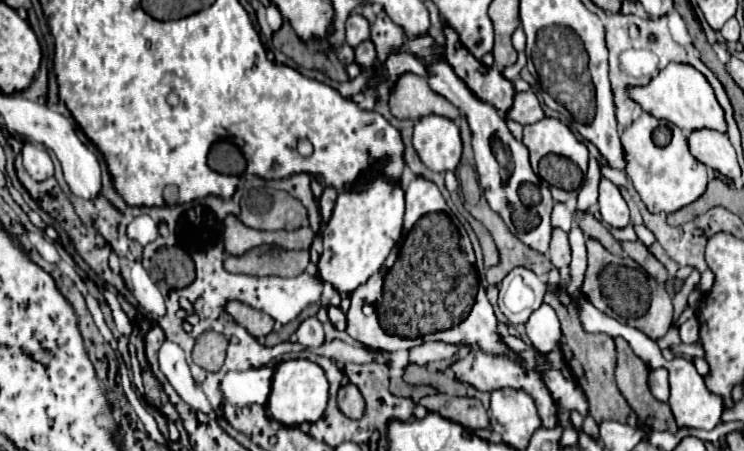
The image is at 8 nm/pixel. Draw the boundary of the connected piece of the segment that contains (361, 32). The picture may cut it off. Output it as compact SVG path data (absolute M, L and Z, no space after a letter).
M349 15L345 23L345 31L347 31L347 43L351 47L357 47L359 43L369 39L369 23L361 15Z

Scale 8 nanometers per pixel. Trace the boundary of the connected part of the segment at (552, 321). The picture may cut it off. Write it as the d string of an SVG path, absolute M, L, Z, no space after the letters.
M543 303L537 311L531 313L525 325L527 325L527 337L531 339L533 347L539 353L545 353L547 349L559 349L561 329L559 329L559 319L551 305Z

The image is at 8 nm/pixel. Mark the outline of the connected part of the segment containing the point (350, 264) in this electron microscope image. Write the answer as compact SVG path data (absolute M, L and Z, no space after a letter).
M377 173L371 175L371 181L365 181L355 189L341 191L337 195L333 215L323 229L323 253L317 263L319 279L323 283L331 283L341 295L351 295L361 283L381 269L383 261L401 239L403 211L403 189L383 181Z

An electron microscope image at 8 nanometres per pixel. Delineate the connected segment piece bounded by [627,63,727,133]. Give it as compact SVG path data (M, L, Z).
M669 63L665 69L659 71L657 77L653 77L645 87L627 87L627 97L633 99L643 111L657 119L665 119L683 131L687 129L715 129L725 133L727 125L723 119L723 111L719 109L719 103L715 101L713 89L707 83L707 79L691 65L679 65Z

